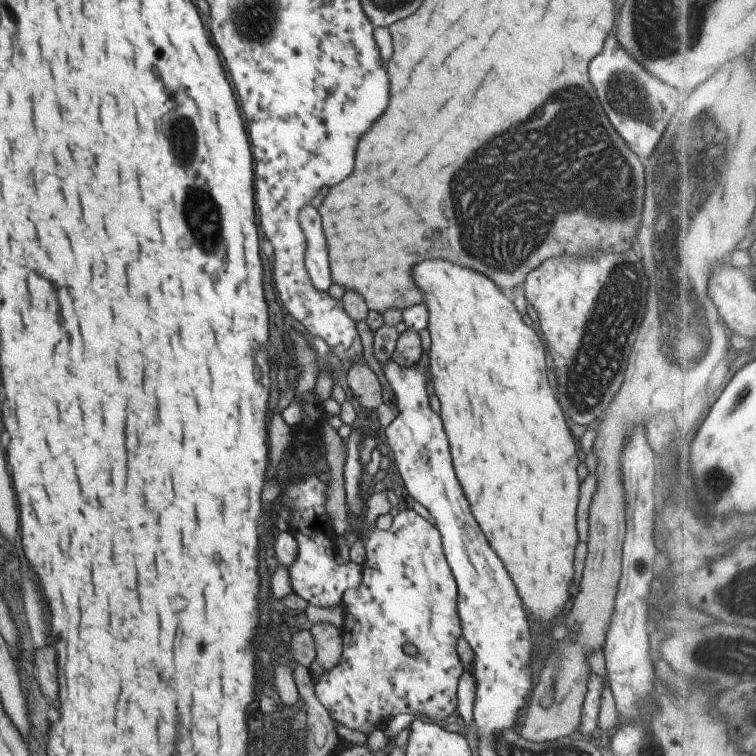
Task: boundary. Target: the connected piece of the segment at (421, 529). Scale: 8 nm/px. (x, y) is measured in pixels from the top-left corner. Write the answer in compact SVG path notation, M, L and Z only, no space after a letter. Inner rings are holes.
M360 422L346 438L346 459L342 470L347 518L351 516L356 519L354 522L362 523L359 538L365 553L361 565L362 578L357 588L343 591L341 606L344 623L339 629L342 636L341 656L339 662L322 673L314 683L314 693L332 720L367 736L379 722L396 714L419 713L429 721L443 720L451 712L456 714L455 688L463 668L456 651L456 640L461 636L456 609L456 582L447 564L437 527L405 506L401 506L392 518L388 531L364 526L362 508L365 508L366 496L359 491L364 466L359 460L358 446L366 436L365 425L367 423ZM406 643L415 646L412 655L403 650Z

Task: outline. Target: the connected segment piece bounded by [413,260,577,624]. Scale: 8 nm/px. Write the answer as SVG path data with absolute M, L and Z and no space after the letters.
M425 260L421 264L417 264L413 268L413 280L415 284L425 292L425 306L429 312L429 334L431 334L431 348L429 348L429 374L435 386L435 394L437 400L441 402L441 422L443 422L443 430L447 434L449 440L449 452L451 452L451 460L453 460L453 470L455 476L463 488L463 494L469 502L471 514L475 518L475 522L479 524L481 532L487 538L487 544L491 546L491 550L495 550L497 558L503 562L509 578L515 584L515 590L523 602L523 608L531 614L531 618L535 622L553 624L553 618L561 614L563 606L569 600L569 586L571 586L571 576L573 574L573 552L575 552L575 544L577 544L577 532L575 532L575 508L577 508L577 474L575 474L575 466L577 466L577 452L575 452L575 442L567 430L563 412L557 404L557 400L553 398L553 392L547 384L547 366L545 366L545 354L543 354L543 346L539 336L523 324L521 316L517 314L517 310L512 303L511 296L505 298L493 282L489 282L485 276L475 274L473 270L467 268L459 268L453 266L449 262L443 260Z

